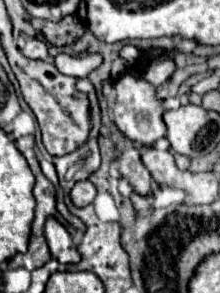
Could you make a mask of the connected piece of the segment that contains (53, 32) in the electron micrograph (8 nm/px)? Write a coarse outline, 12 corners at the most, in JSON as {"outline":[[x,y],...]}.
{"outline":[[72,16],[46,22],[42,34],[50,44],[64,48],[84,34]]}

